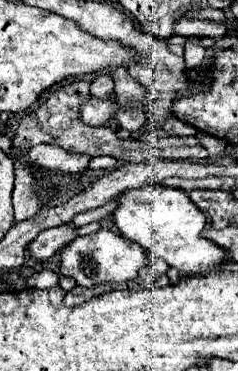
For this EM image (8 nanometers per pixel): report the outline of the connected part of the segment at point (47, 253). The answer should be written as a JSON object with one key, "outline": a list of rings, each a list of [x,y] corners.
{"outline":[[[59,225],[41,231],[29,245],[27,245],[27,257],[35,261],[49,259],[57,249],[65,247],[75,239],[75,229],[71,225]]]}

